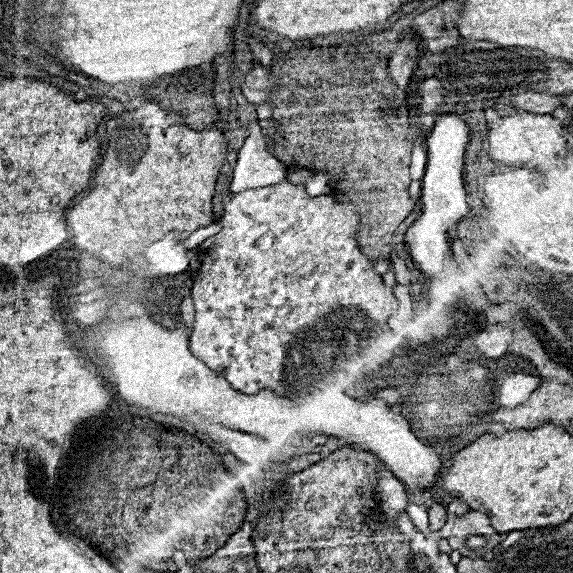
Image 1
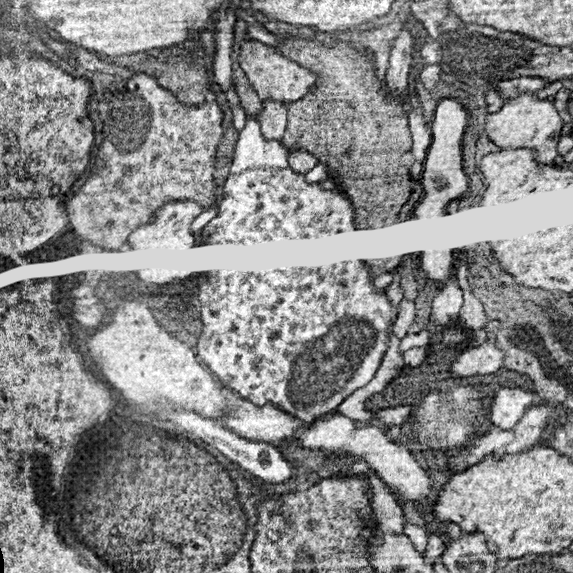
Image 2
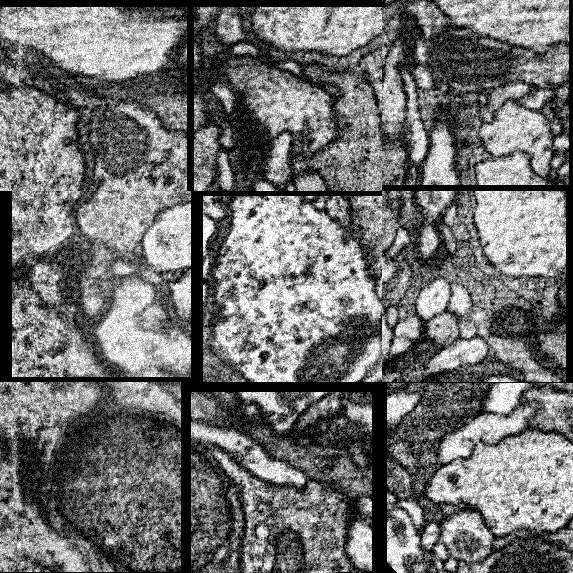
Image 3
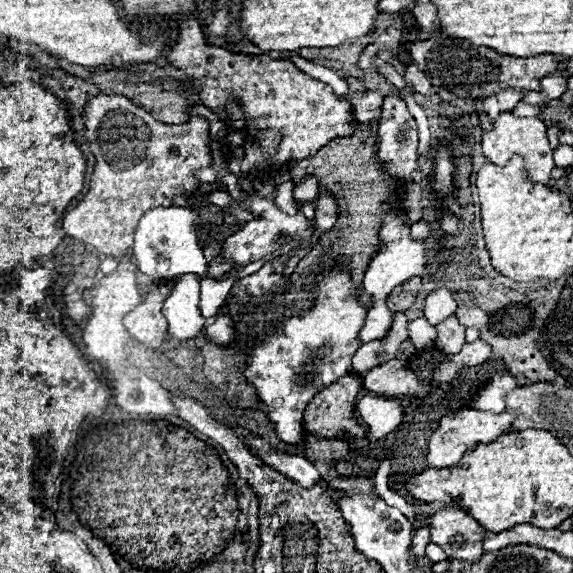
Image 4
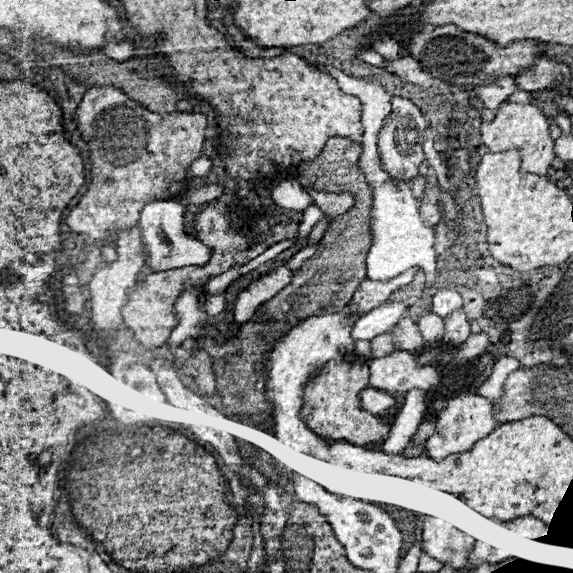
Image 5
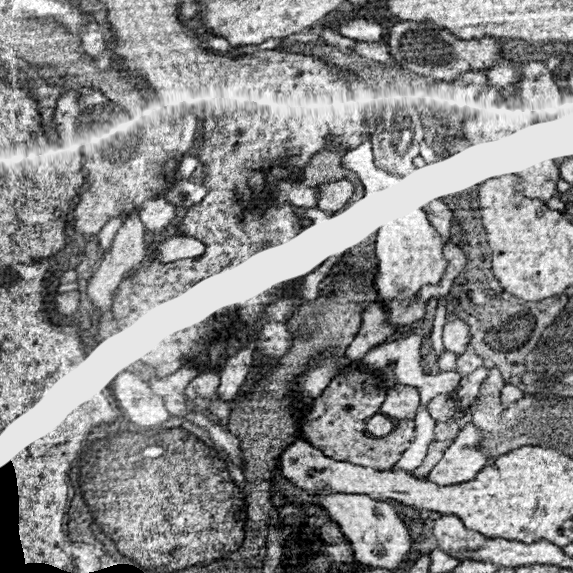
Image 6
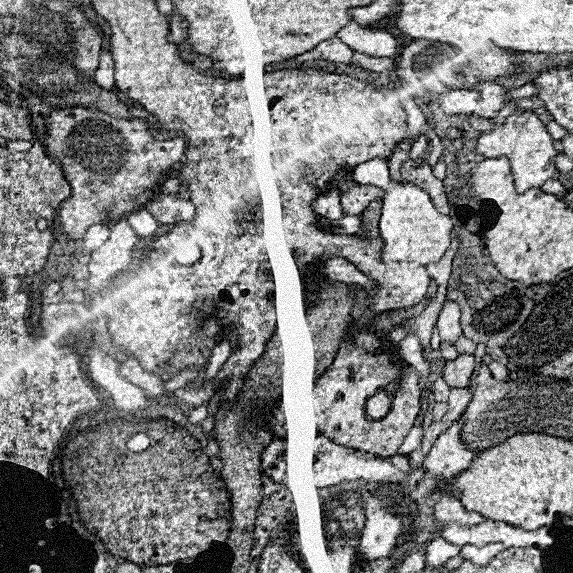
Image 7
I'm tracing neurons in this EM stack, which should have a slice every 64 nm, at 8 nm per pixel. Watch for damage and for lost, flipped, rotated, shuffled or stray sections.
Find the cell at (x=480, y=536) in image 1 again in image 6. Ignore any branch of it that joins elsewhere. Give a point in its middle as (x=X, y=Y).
(x=451, y=535)

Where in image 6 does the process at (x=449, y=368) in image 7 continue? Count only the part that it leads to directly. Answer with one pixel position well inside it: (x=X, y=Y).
(x=470, y=387)

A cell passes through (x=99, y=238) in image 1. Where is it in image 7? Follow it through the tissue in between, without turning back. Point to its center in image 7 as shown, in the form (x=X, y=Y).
(x=115, y=166)

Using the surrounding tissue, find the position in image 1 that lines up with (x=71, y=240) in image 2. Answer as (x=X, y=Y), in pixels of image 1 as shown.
(x=68, y=251)

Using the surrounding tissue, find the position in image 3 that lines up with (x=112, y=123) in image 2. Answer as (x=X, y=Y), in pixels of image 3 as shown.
(x=110, y=146)

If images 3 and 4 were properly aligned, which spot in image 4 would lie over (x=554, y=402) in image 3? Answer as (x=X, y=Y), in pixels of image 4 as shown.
(x=550, y=401)

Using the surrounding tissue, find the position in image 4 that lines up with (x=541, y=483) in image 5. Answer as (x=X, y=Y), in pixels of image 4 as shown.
(x=537, y=493)

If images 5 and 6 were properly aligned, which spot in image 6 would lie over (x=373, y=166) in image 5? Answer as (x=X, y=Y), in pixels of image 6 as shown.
(x=368, y=159)

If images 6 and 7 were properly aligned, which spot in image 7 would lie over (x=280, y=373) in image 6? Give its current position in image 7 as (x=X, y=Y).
(x=260, y=355)

